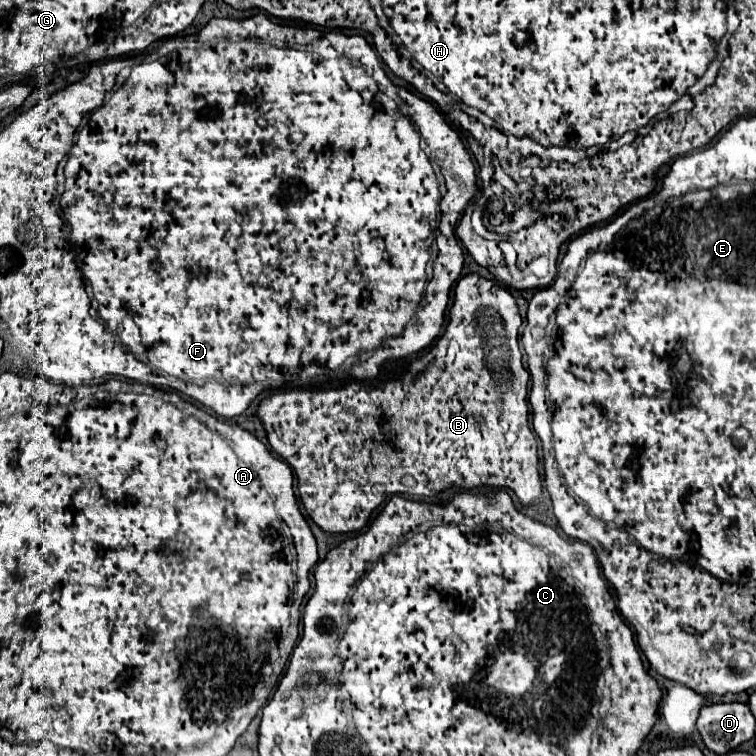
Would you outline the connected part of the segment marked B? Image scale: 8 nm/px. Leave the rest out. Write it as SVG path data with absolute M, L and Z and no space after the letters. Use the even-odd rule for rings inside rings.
M469 273L465 277L459 279L457 289L455 289L455 301L453 307L449 311L449 323L445 327L445 331L439 335L439 339L433 343L433 347L429 347L429 351L425 351L421 355L421 365L423 369L419 369L417 373L403 373L399 379L391 379L391 381L383 381L377 387L367 387L367 389L359 389L355 391L355 385L345 385L340 389L299 389L290 388L282 389L267 395L259 407L257 407L257 417L263 423L265 431L267 431L267 439L271 449L283 459L287 461L287 465L293 467L293 473L297 477L297 489L299 489L299 497L301 503L305 507L305 511L309 513L309 517L325 531L325 533L355 533L361 531L371 513L385 501L385 495L391 493L403 493L405 497L427 497L427 495L437 495L441 491L447 491L451 487L459 487L459 489L475 489L475 487L489 487L489 489L511 489L517 499L521 501L523 507L535 505L541 501L543 495L543 483L541 483L541 475L539 475L539 447L537 447L537 437L533 433L533 429L529 427L529 407L527 407L527 381L529 381L529 373L523 369L521 363L521 351L517 345L517 335L519 335L519 327L521 327L521 315L517 309L517 301L515 297L499 283L485 279L477 273ZM379 411L385 411L387 417L391 417L391 427L393 427L393 443L381 435L381 427L379 427ZM513 431L517 433L517 441L507 449L505 445L505 433Z

